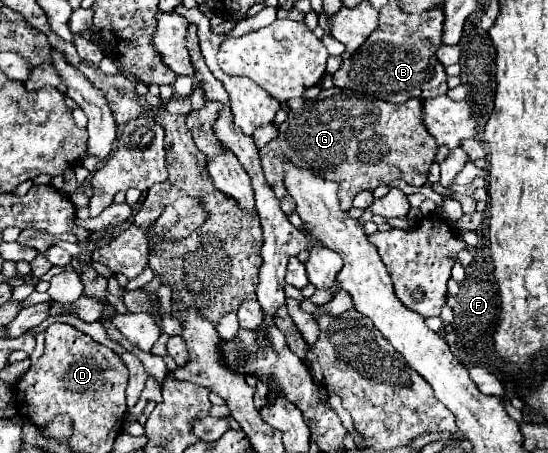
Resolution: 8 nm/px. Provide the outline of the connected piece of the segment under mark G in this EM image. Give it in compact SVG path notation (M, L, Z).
M321 89L315 99L307 99L299 111L289 111L285 123L279 125L279 135L261 151L261 163L267 183L273 187L281 209L291 215L295 201L283 185L283 161L293 161L299 167L309 167L317 175L339 183L339 201L345 211L359 191L373 191L395 179L403 179L413 187L427 183L427 173L437 157L437 143L421 123L421 101L411 99L401 105L381 99L363 97L349 89Z

